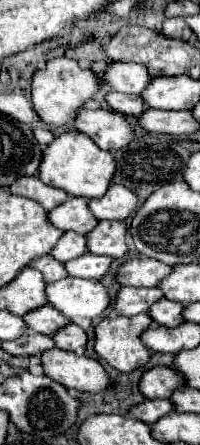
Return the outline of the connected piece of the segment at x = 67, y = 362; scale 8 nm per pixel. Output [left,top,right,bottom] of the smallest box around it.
[42,348,112,392]

